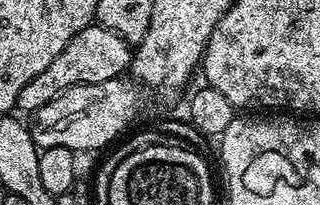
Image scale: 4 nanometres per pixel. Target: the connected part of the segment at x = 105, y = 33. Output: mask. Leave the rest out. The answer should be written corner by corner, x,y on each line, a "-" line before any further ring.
93,22
81,30
81,34
73,34
69,46
65,46
65,50
61,50
61,54
57,54
57,58
53,58
53,62
49,62
49,66
45,66
37,78
33,78
33,82
26,84
25,90
21,90
19,95
18,111
34,114
38,108
45,106
45,102
53,102
53,98
78,84
118,80
130,69
132,55
132,45
127,44
125,38

